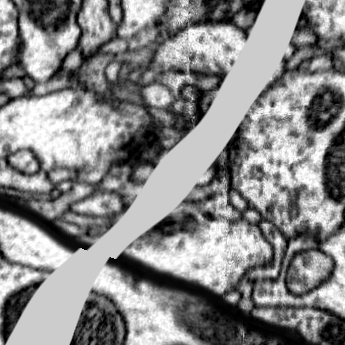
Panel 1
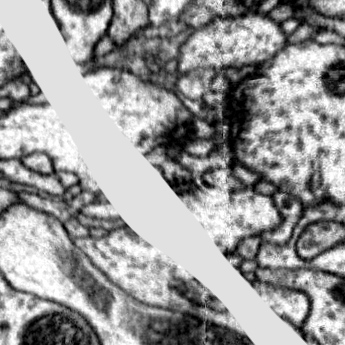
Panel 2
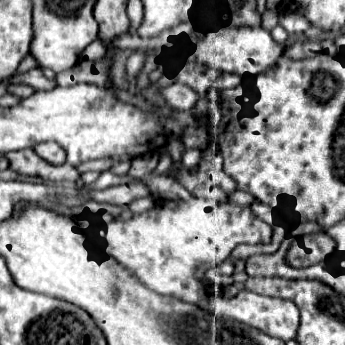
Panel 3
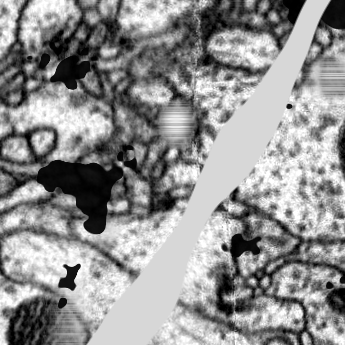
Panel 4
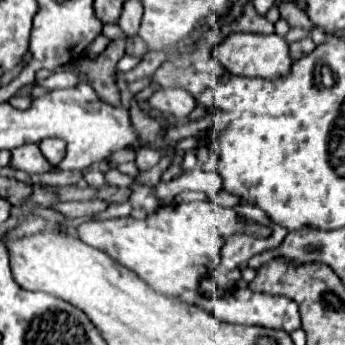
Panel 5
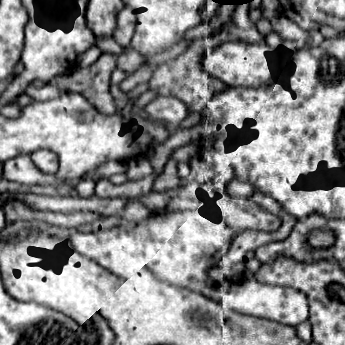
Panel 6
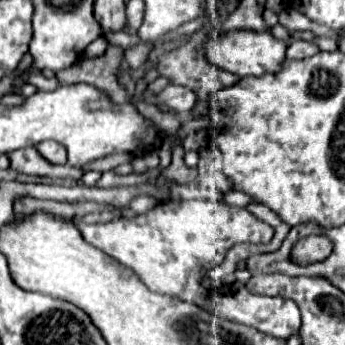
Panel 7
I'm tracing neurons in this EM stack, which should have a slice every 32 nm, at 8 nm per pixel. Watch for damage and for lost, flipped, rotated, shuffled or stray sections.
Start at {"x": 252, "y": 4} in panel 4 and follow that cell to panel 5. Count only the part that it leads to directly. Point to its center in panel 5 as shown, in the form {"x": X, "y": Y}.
{"x": 263, "y": 3}

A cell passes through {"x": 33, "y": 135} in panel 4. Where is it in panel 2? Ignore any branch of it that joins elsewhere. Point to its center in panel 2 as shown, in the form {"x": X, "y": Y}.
{"x": 41, "y": 162}

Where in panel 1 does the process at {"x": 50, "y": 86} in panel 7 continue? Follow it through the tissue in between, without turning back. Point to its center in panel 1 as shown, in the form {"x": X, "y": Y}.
{"x": 14, "y": 87}

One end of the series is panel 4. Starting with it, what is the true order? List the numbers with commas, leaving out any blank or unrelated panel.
4, 5, 6, 7, 3, 1, 2

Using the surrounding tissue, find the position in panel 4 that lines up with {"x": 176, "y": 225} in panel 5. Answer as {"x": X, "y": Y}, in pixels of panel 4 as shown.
{"x": 169, "y": 221}

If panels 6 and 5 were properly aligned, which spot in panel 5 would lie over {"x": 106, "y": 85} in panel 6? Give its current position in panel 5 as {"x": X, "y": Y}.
{"x": 114, "y": 75}

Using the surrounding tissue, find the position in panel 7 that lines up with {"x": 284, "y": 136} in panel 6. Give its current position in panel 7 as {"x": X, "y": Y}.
{"x": 276, "y": 146}

